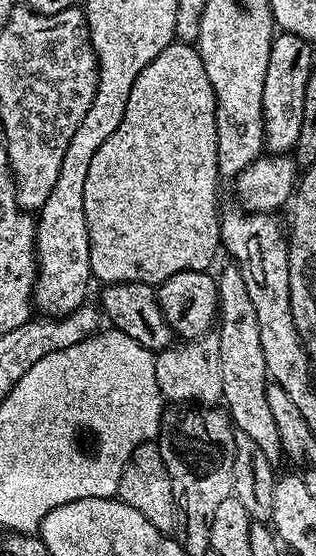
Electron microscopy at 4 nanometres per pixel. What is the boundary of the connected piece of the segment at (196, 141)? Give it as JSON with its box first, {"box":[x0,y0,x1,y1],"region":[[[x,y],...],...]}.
{"box":[83,41,222,285],"region":[[[174,41],[135,77],[135,85],[131,85],[131,97],[127,97],[127,113],[123,113],[123,121],[99,149],[95,149],[95,157],[87,172],[87,182],[83,184],[83,213],[87,213],[87,237],[89,238],[89,260],[93,270],[92,278],[107,283],[152,283],[160,285],[167,277],[175,277],[175,273],[184,271],[209,271],[213,258],[217,255],[217,247],[222,246],[221,221],[222,212],[217,212],[217,102],[211,89],[211,81],[207,81],[207,69],[203,69],[203,61],[196,46]]]}

